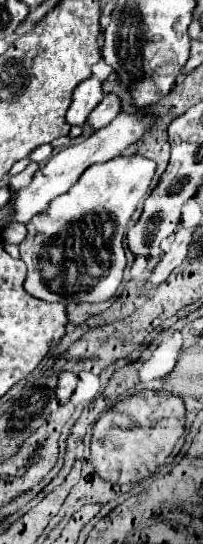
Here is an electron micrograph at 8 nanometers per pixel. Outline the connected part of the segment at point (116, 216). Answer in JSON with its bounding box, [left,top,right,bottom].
[20,155,156,303]

